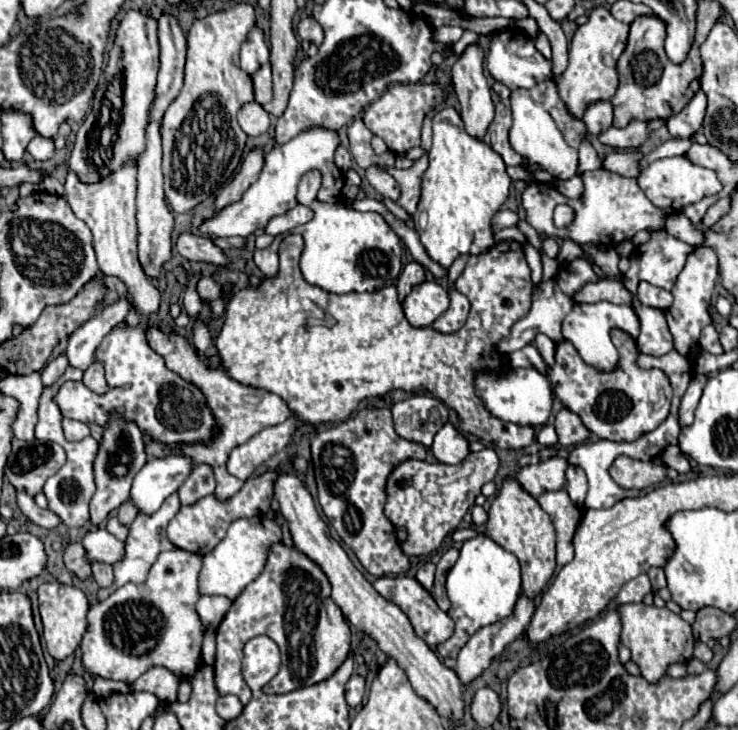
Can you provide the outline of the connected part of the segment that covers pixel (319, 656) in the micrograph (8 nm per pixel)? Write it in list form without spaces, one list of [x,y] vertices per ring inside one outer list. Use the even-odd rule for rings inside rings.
[[[273,543],[263,573],[245,587],[233,601],[229,613],[217,627],[215,685],[219,695],[237,695],[243,705],[251,701],[251,689],[241,675],[243,645],[257,637],[271,637],[281,649],[281,669],[265,685],[265,693],[289,693],[299,687],[315,685],[335,673],[351,649],[351,631],[339,605],[331,599],[331,585],[317,563],[305,553],[285,543]],[[285,623],[297,623],[297,645],[289,645]]]

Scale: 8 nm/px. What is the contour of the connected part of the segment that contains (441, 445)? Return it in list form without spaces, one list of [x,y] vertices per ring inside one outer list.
[[[447,423],[435,437],[433,441],[433,455],[437,457],[437,461],[441,463],[449,463],[449,465],[457,465],[461,463],[471,451],[469,451],[469,441],[451,425]]]

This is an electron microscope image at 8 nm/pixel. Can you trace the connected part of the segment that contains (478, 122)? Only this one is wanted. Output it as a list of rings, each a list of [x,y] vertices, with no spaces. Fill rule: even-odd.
[[[469,45],[453,65],[453,87],[461,103],[465,131],[475,139],[483,139],[493,121],[493,101],[483,75],[483,53],[479,45]]]

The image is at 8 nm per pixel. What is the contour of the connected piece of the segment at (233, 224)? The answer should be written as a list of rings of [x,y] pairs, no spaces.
[[[311,127],[283,145],[275,145],[265,157],[265,165],[259,173],[259,179],[245,191],[243,199],[225,207],[221,213],[213,215],[211,219],[203,221],[203,225],[199,227],[201,233],[209,233],[211,237],[233,237],[233,235],[247,237],[255,229],[265,229],[273,217],[283,215],[297,205],[295,195],[297,195],[299,179],[301,179],[301,175],[305,175],[311,169],[319,169],[323,173],[319,201],[337,203],[341,199],[341,189],[345,183],[343,171],[337,169],[337,165],[335,165],[335,149],[339,147],[339,143],[341,143],[341,139],[335,129]]]

